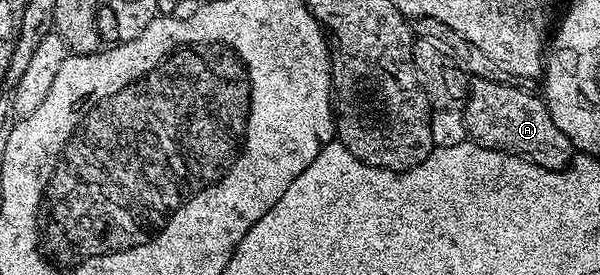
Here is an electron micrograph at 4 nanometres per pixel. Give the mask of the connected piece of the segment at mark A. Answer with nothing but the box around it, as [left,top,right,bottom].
[463,79,574,170]

